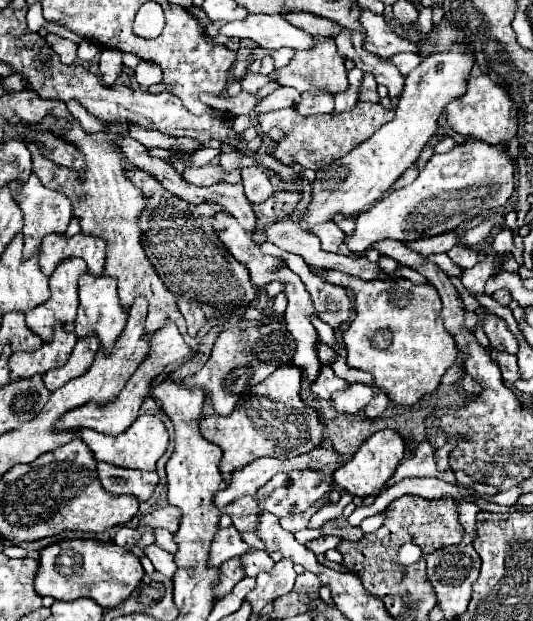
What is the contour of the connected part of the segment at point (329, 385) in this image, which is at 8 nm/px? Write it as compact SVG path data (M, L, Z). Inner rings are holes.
M323 365L315 383L311 385L311 391L319 397L319 399L329 399L329 395L333 395L333 391L339 391L341 387L347 387L349 383L345 383L343 379L339 379L333 369L329 365Z

